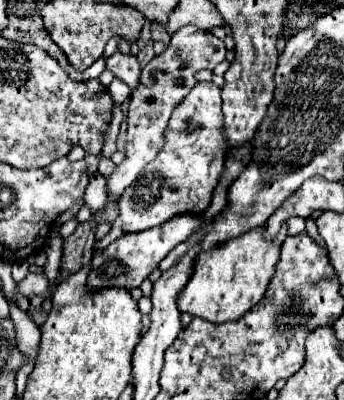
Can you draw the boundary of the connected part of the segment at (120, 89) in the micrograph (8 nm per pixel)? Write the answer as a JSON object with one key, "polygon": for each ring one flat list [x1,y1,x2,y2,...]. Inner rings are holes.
{"polygon":[[114,78,112,84,108,86,108,90,110,90,110,96,112,96,114,104,122,104,122,102,130,96,130,88,128,88,128,84,122,82,120,78]]}

